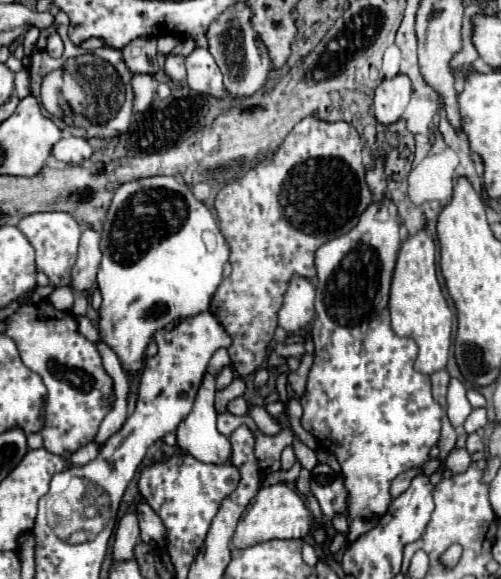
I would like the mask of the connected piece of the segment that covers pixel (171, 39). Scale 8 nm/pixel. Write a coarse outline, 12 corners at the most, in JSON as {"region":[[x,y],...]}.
{"region":[[177,34],[159,38],[159,54],[167,54],[177,44]]}

